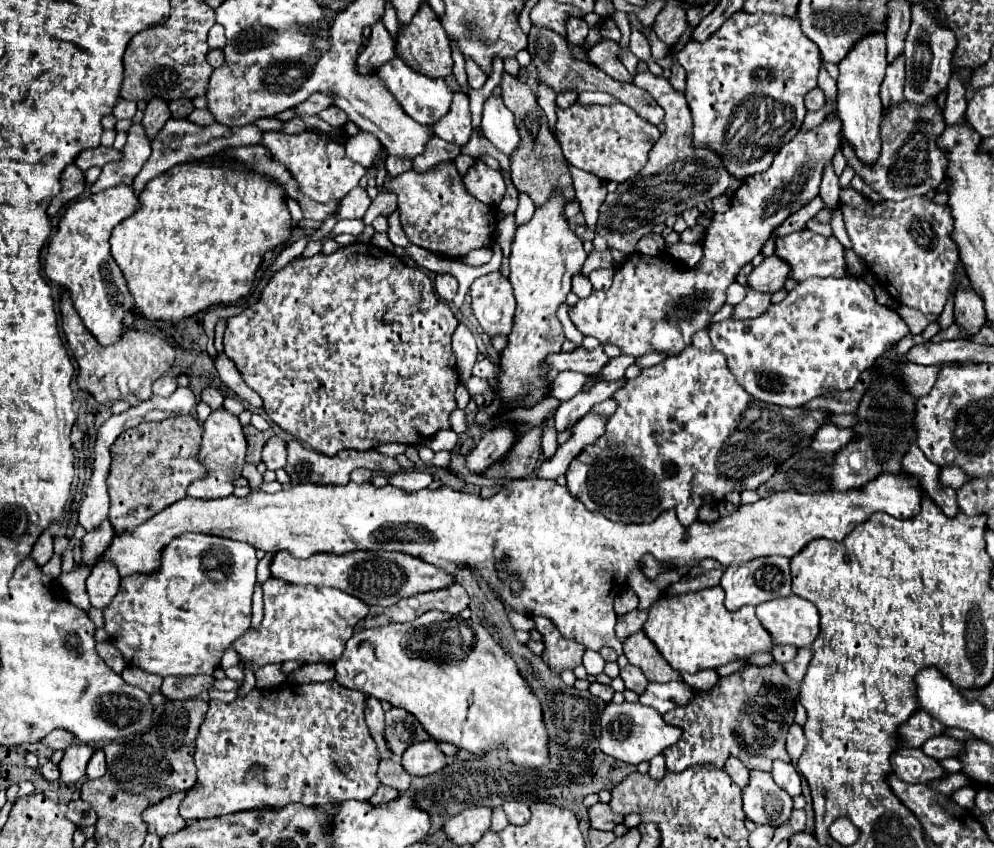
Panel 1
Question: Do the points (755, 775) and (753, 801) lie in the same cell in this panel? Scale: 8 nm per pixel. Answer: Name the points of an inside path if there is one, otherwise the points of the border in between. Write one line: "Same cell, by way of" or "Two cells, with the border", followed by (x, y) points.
Same cell, by way of (754, 788)

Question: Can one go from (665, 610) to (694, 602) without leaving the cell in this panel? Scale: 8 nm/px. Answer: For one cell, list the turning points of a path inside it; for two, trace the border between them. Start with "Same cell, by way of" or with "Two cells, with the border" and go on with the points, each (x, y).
Same cell, by way of (686, 629)

